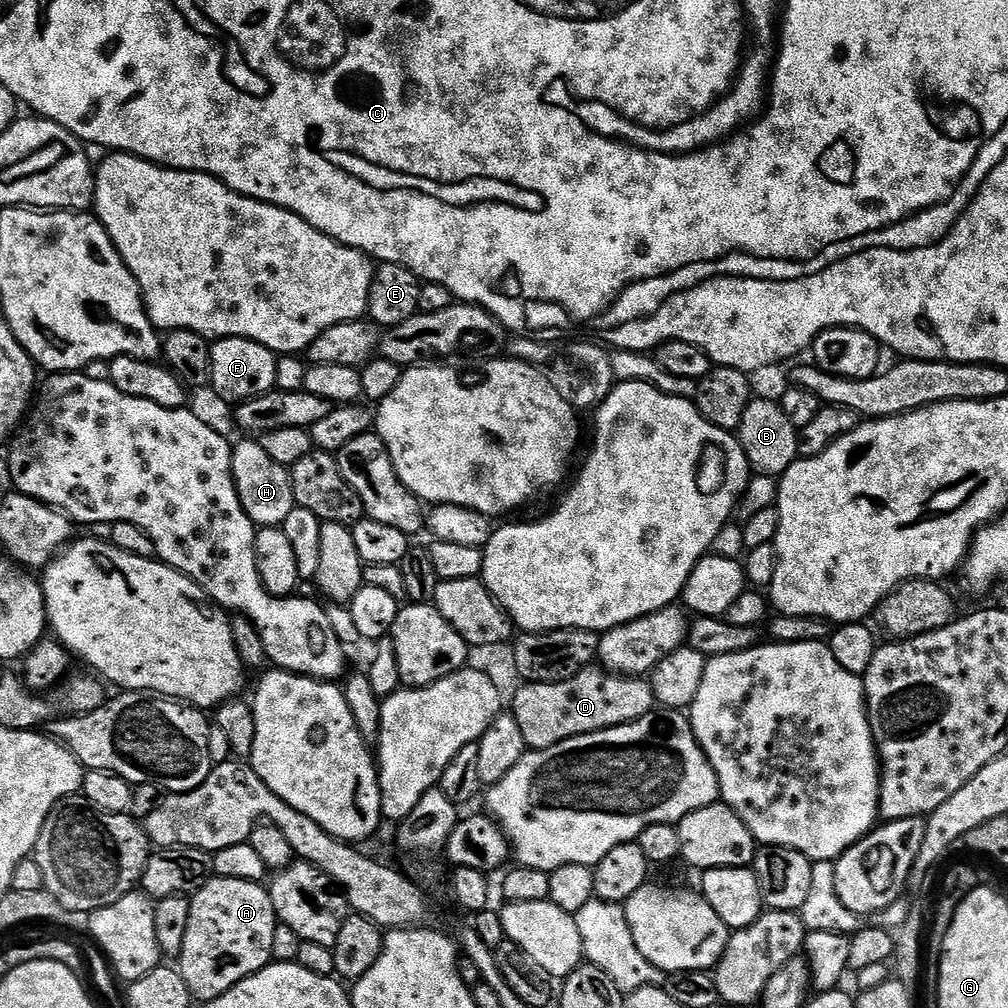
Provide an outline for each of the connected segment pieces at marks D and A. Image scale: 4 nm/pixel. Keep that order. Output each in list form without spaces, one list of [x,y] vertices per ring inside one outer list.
[[[599,666],[583,668],[578,674],[566,678],[562,682],[549,684],[530,684],[524,682],[510,701],[510,714],[522,729],[522,738],[529,749],[549,748],[558,746],[558,742],[566,742],[575,736],[601,732],[614,726],[622,726],[642,718],[647,712],[657,707],[652,693],[651,683],[639,676],[618,676],[614,672],[605,672]]]
[[[213,878],[196,889],[191,901],[190,922],[178,957],[178,970],[197,1001],[217,1000],[238,982],[273,963],[274,930],[278,921],[263,883]]]

